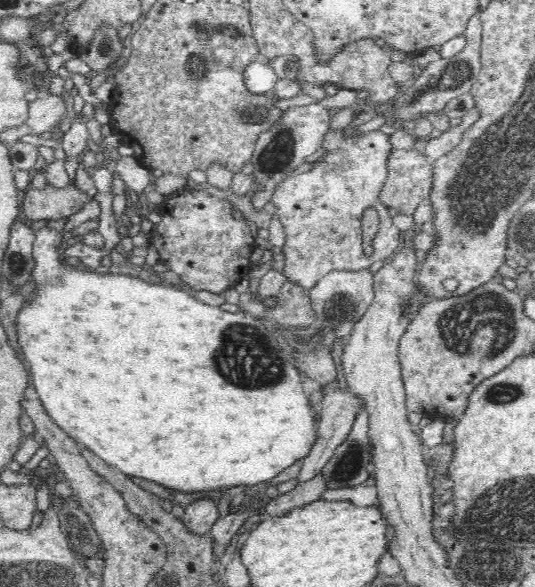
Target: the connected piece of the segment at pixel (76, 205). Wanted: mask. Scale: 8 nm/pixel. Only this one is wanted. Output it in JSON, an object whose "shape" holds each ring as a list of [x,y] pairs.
{"shape":[[[46,180],[41,187],[29,183],[23,189],[18,209],[31,222],[61,221],[67,220],[73,213],[79,213],[91,201],[91,195],[72,180],[61,187]]]}

